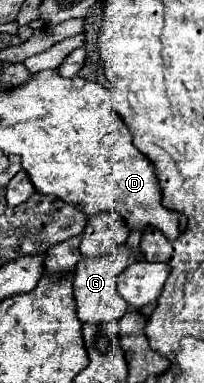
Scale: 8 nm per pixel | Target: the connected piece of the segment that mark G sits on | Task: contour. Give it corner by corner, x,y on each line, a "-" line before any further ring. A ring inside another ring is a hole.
126,242
118,248
118,252
108,256
96,256
96,258
84,258
78,262
74,272
74,298
76,298
76,314
82,322
112,322
120,320
124,312
128,310
128,304
124,298
116,292
116,276
124,272
132,262
138,262
142,258
140,252
132,250

